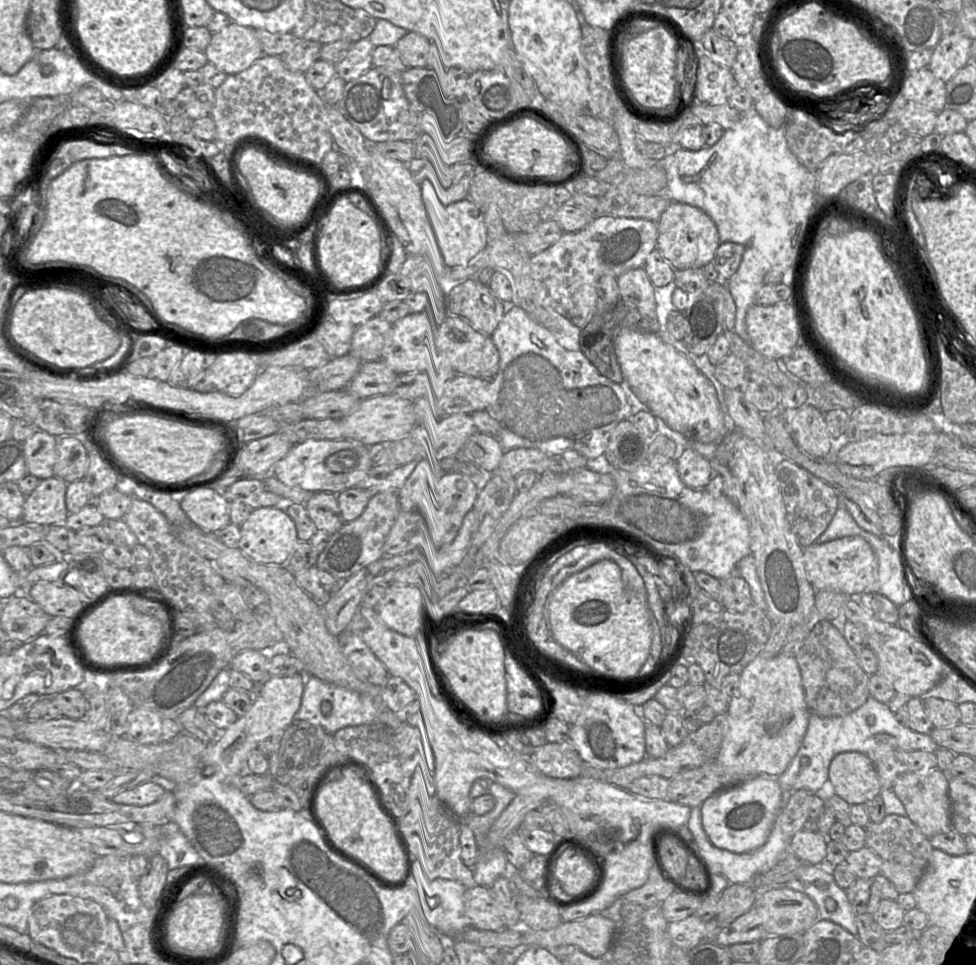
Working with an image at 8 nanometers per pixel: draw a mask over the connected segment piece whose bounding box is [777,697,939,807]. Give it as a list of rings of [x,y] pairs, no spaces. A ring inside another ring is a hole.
[[[872,697],[857,710],[838,717],[821,717],[811,714],[808,727],[804,735],[798,753],[792,759],[787,769],[777,776],[778,783],[782,790],[782,807],[786,799],[795,791],[806,789],[811,793],[822,793],[828,788],[828,770],[832,759],[844,752],[860,752],[866,754],[865,742],[873,735],[886,733],[896,738],[887,741],[886,744],[892,747],[899,747],[905,751],[927,751],[935,752],[939,747],[930,734],[918,733],[906,725],[901,724],[895,718],[887,704],[879,702]]]

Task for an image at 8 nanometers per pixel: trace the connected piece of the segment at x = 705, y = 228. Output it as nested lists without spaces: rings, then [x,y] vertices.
[[[670,202],[656,222],[656,250],[675,270],[703,268],[709,264],[721,244],[714,221],[703,210],[680,202]]]

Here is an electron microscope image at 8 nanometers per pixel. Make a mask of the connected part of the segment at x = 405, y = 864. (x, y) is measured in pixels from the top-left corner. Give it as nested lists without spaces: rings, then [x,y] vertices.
[[[354,769],[336,770],[327,777],[318,791],[316,810],[337,846],[362,860],[384,878],[397,884],[408,883],[412,875],[408,850],[374,791]]]

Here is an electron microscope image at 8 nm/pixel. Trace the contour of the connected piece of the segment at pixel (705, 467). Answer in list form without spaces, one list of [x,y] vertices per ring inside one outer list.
[[[686,449],[676,461],[681,480],[691,489],[705,489],[714,472],[708,460],[693,449]]]

